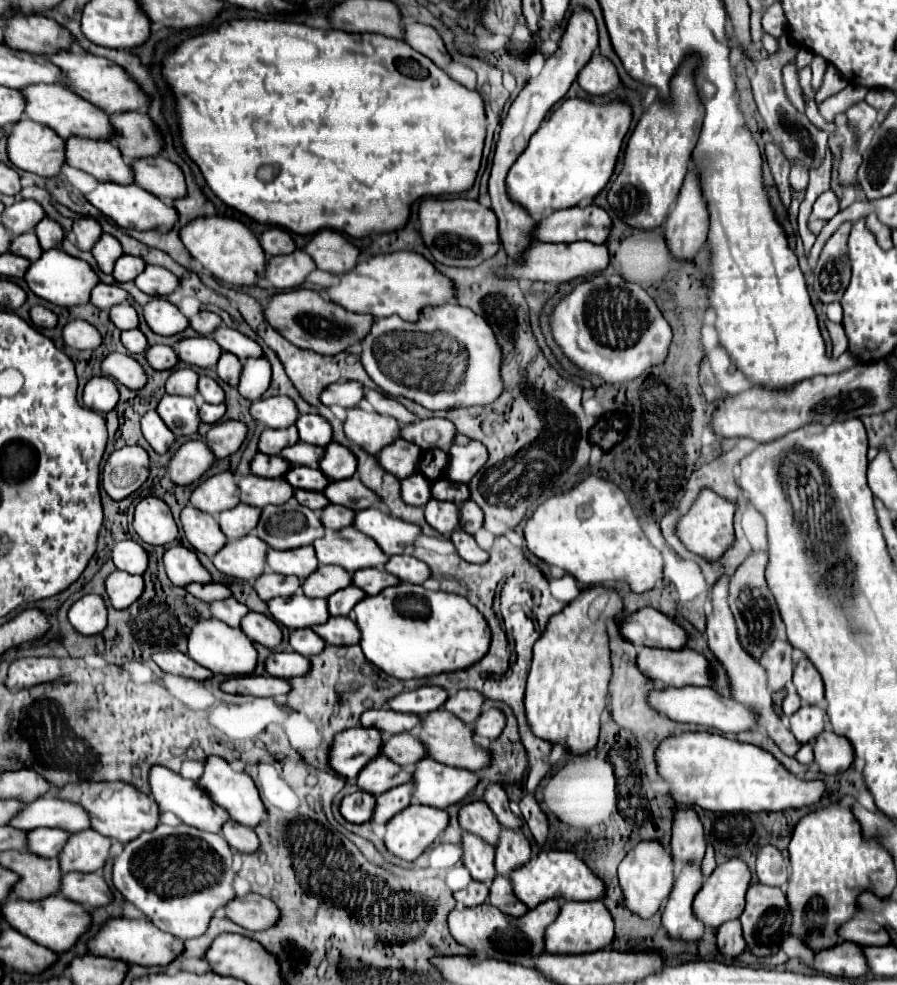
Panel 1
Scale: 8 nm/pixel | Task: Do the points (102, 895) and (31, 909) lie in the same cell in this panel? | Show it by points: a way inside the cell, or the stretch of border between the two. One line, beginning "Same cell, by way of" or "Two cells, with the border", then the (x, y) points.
Two cells, with the border (58, 893), (64, 896), (64, 898), (72, 900), (72, 902), (77, 902), (78, 904), (83, 905), (83, 907), (89, 910)

